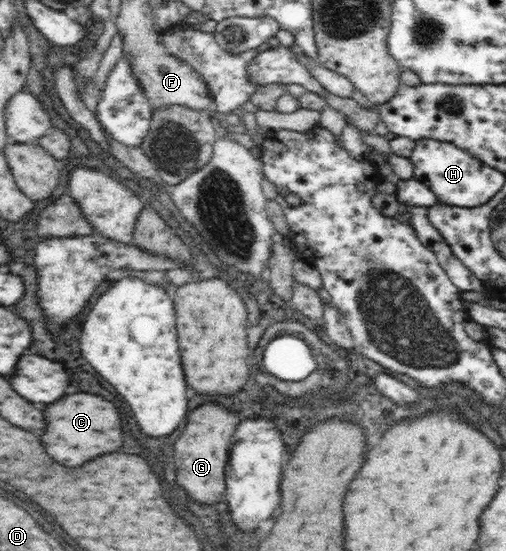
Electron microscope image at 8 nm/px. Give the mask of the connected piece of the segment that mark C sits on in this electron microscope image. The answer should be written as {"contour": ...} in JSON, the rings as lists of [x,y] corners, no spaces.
{"contour":[[[69,394],[45,408],[47,428],[41,436],[45,450],[55,462],[75,468],[97,456],[109,454],[115,448],[123,448],[123,422],[119,408],[95,394]]]}

